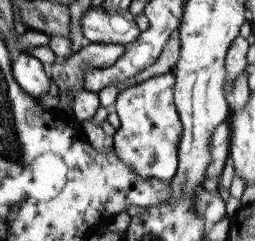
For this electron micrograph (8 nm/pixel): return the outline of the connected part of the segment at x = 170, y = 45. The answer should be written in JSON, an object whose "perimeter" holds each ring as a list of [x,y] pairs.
{"perimeter":[[[174,29],[171,35],[171,39],[166,42],[163,53],[160,55],[153,65],[150,65],[147,69],[144,69],[141,73],[135,75],[131,79],[127,79],[125,83],[119,85],[119,92],[126,90],[127,88],[136,86],[143,83],[152,77],[162,75],[164,73],[172,73],[175,69],[176,63],[180,56],[181,43],[178,36],[179,29]]]}

